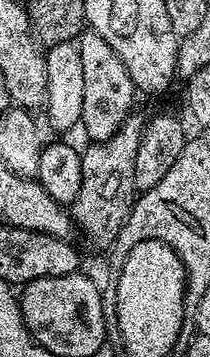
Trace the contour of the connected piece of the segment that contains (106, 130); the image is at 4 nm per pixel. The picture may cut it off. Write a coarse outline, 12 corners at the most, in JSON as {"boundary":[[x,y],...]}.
{"boundary":[[102,35],[78,38],[80,125],[110,139],[138,97],[126,63]]}

